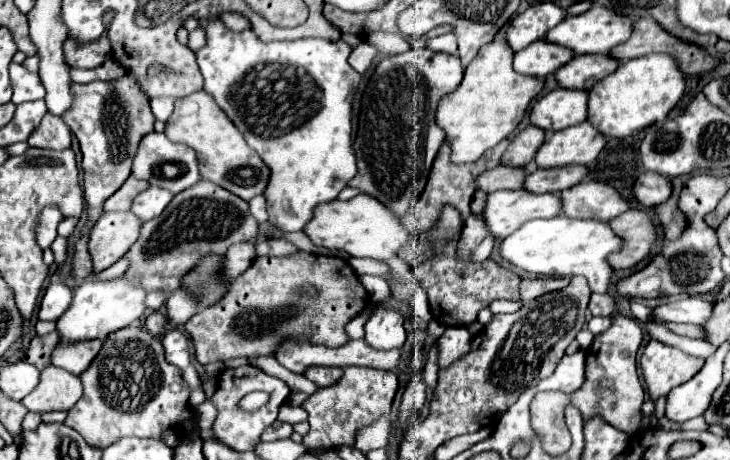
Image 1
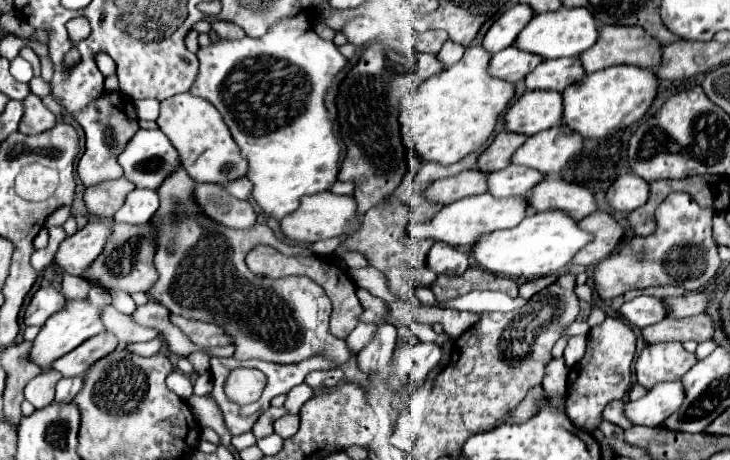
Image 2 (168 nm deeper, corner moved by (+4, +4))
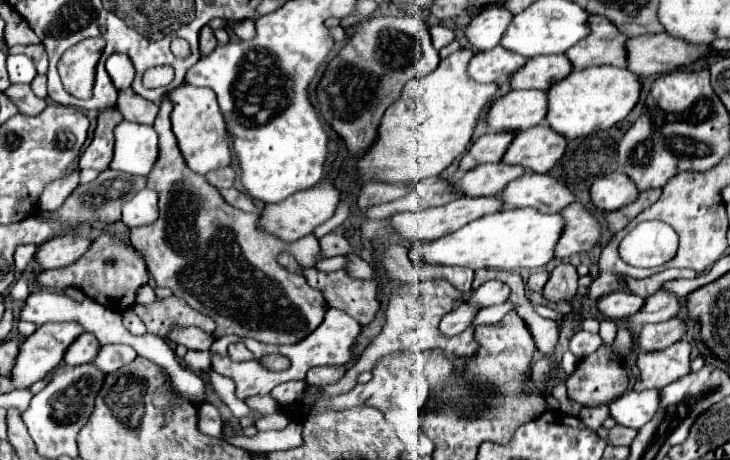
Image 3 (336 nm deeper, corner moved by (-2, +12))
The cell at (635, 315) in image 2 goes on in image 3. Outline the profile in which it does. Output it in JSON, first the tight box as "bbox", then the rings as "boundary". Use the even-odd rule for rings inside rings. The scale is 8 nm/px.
{"bbox":[599,292,645,320],"boundary":[[[613,292],[599,300],[599,310],[603,316],[607,316],[611,320],[621,320],[621,318],[629,318],[629,316],[641,312],[643,304],[645,304],[645,300],[631,292]]]}

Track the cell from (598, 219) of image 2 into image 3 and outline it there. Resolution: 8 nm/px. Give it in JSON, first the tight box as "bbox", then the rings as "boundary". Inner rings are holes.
{"bbox":[557,202,601,258],"boundary":[[[575,202],[561,214],[567,220],[567,232],[559,238],[557,258],[569,258],[573,254],[589,252],[601,240],[599,220],[581,204]]]}

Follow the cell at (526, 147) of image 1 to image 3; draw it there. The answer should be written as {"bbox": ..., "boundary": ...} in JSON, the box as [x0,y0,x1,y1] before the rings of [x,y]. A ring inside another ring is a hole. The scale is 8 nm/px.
{"bbox":[459,132,515,172],"boundary":[[[487,132],[485,136],[477,138],[469,152],[461,158],[459,170],[467,172],[485,162],[499,162],[507,152],[509,144],[513,142],[515,132]]]}

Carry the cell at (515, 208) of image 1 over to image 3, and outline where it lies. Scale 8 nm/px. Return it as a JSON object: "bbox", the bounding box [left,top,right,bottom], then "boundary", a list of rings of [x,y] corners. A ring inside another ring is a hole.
{"bbox":[391,196,505,242],"boundary":[[[463,196],[457,198],[445,206],[437,206],[437,208],[427,208],[421,212],[399,212],[393,214],[391,222],[397,234],[401,234],[403,238],[415,240],[415,242],[431,242],[443,236],[449,236],[451,232],[457,232],[459,228],[463,228],[463,224],[469,224],[475,218],[487,216],[487,214],[495,214],[501,212],[505,208],[501,198],[489,198],[489,196],[479,196],[479,198],[471,198],[471,196]]]}

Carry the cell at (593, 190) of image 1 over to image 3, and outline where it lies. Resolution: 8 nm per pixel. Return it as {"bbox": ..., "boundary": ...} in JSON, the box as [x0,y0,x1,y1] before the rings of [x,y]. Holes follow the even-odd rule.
{"bbox":[501,172,575,214],"boundary":[[[527,172],[525,176],[521,176],[521,180],[511,182],[503,190],[501,198],[507,206],[531,206],[539,212],[555,214],[575,202],[575,194],[557,178],[537,172]]]}

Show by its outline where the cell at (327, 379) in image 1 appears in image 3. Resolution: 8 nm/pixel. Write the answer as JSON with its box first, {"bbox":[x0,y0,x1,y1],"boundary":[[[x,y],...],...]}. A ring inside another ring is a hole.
{"bbox":[307,366,345,386],"boundary":[[[315,366],[311,372],[307,372],[307,384],[311,386],[323,386],[323,384],[333,384],[345,374],[345,366]]]}

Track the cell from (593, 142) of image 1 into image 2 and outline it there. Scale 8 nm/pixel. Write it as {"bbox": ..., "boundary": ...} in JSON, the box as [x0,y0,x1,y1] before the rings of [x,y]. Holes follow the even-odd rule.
{"bbox":[511,126,583,176],"boundary":[[[553,126],[529,136],[525,144],[513,154],[511,164],[529,166],[549,176],[563,170],[571,156],[581,150],[581,146],[583,138],[577,132],[569,132],[565,126]]]}

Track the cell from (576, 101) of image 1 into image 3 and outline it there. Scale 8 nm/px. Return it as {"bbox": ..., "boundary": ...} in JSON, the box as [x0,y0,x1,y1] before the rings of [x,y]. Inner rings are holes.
{"bbox":[487,90,549,132],"boundary":[[[513,90],[491,106],[487,122],[491,130],[497,132],[527,130],[543,124],[549,106],[547,102],[547,90]]]}

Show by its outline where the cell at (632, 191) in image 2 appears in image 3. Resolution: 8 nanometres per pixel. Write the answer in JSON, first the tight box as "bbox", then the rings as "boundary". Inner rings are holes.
{"bbox":[591,172,639,212],"boundary":[[[613,172],[605,178],[599,178],[591,186],[591,200],[595,202],[595,206],[603,208],[605,212],[623,208],[625,204],[631,204],[631,200],[635,200],[637,196],[639,188],[623,172]]]}

